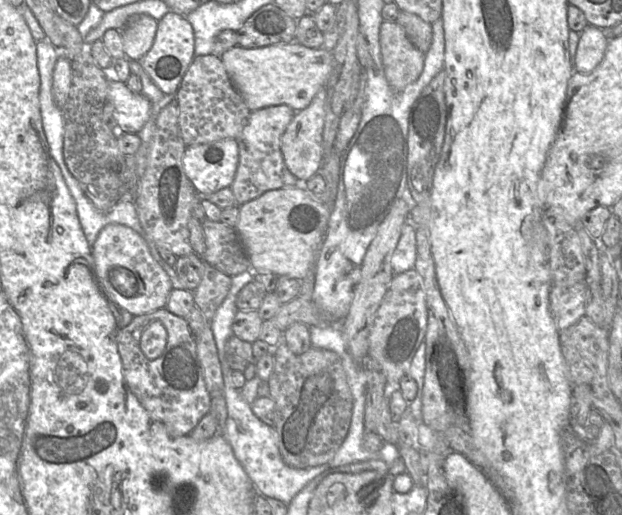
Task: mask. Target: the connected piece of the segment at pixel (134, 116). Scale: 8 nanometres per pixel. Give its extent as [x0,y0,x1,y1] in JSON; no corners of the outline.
[108,81,152,134]

